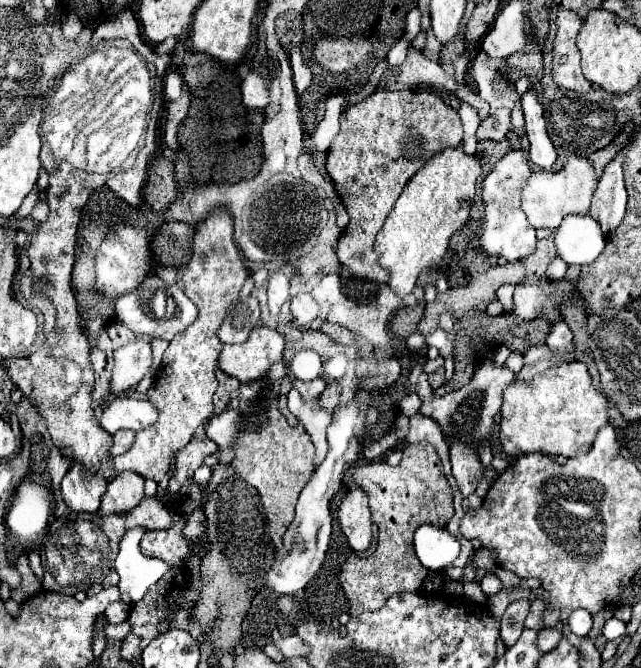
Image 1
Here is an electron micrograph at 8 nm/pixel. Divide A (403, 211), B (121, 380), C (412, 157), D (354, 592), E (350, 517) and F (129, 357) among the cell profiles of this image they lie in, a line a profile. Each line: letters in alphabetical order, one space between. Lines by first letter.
A
B F
C
D
E

